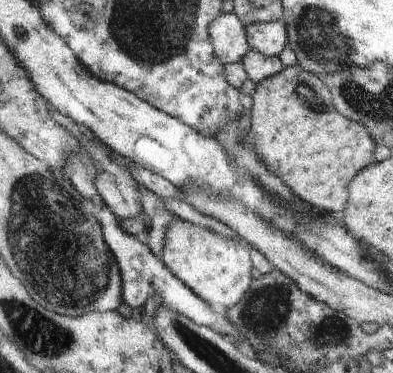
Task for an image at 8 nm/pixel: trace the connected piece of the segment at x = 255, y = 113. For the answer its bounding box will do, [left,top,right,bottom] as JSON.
[252,66,377,216]

